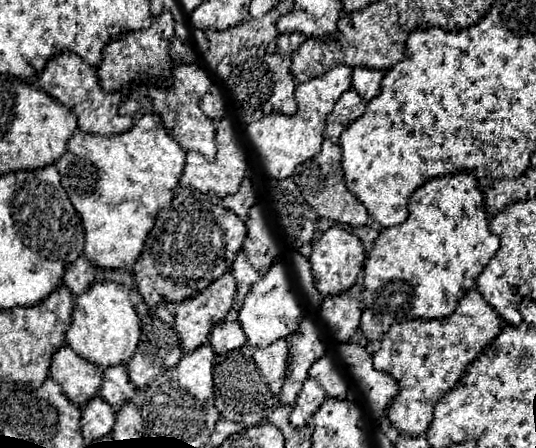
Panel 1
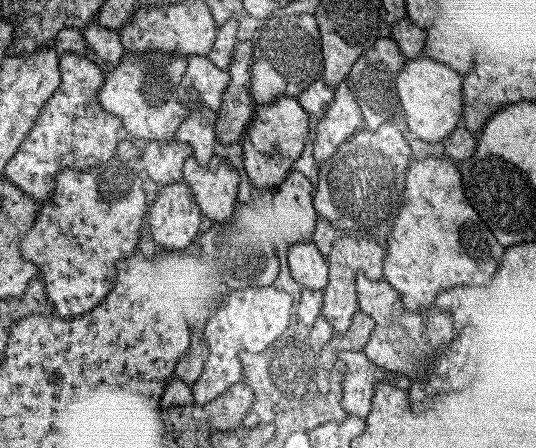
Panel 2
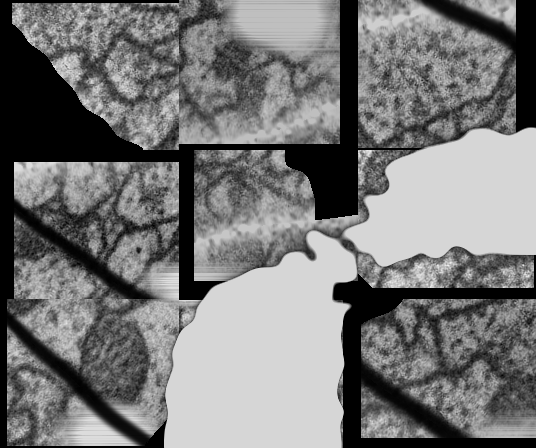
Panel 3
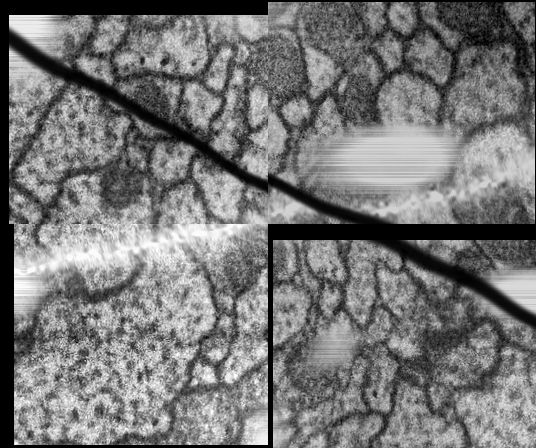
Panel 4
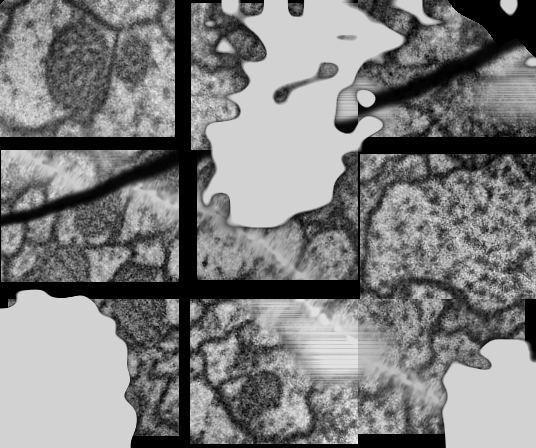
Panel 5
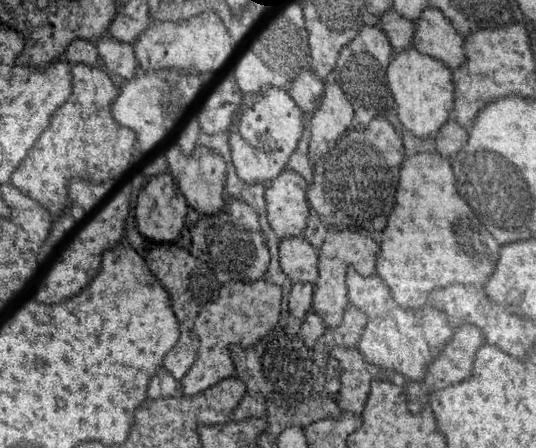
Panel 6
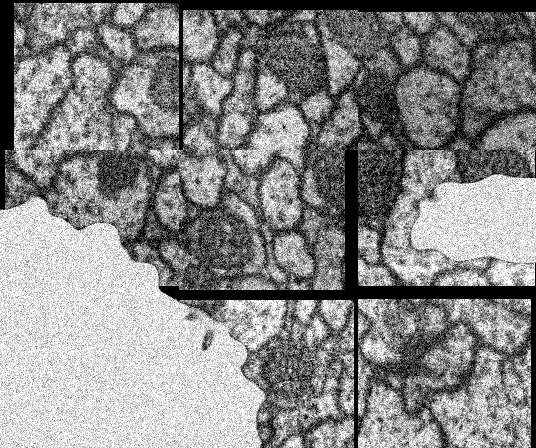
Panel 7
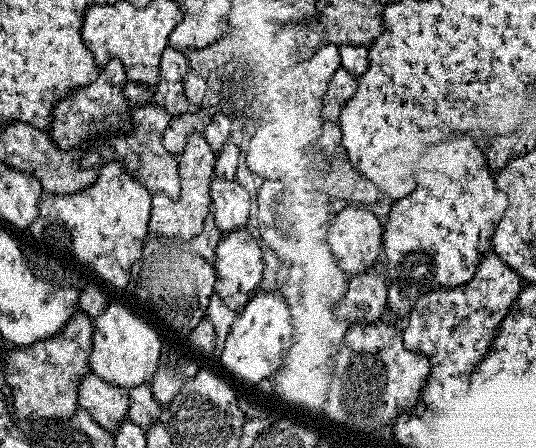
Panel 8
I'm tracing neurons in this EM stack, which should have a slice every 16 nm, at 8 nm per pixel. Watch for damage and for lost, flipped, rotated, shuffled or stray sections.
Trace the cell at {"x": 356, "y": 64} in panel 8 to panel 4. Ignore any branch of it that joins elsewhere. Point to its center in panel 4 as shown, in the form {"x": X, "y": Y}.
{"x": 203, "y": 376}

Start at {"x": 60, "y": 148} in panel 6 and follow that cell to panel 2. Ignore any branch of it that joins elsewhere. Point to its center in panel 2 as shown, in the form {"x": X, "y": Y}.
{"x": 73, "y": 132}

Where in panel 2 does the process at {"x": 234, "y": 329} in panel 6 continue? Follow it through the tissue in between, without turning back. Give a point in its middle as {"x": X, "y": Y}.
{"x": 256, "y": 317}

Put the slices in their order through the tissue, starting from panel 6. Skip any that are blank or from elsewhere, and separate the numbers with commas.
6, 3, 2, 5, 7, 4, 1, 8

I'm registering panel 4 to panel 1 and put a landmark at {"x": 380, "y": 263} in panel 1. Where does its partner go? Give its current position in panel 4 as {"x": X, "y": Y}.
{"x": 140, "y": 218}

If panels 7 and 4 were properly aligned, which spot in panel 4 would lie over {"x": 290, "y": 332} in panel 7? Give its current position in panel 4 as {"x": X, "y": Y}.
{"x": 315, "y": 328}

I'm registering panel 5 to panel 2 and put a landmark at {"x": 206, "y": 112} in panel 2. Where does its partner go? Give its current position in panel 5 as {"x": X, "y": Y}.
{"x": 245, "y": 336}

